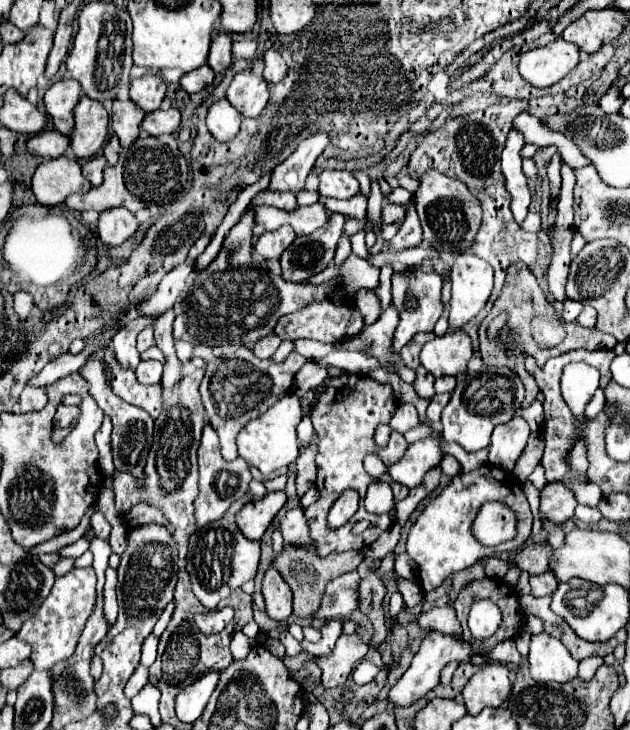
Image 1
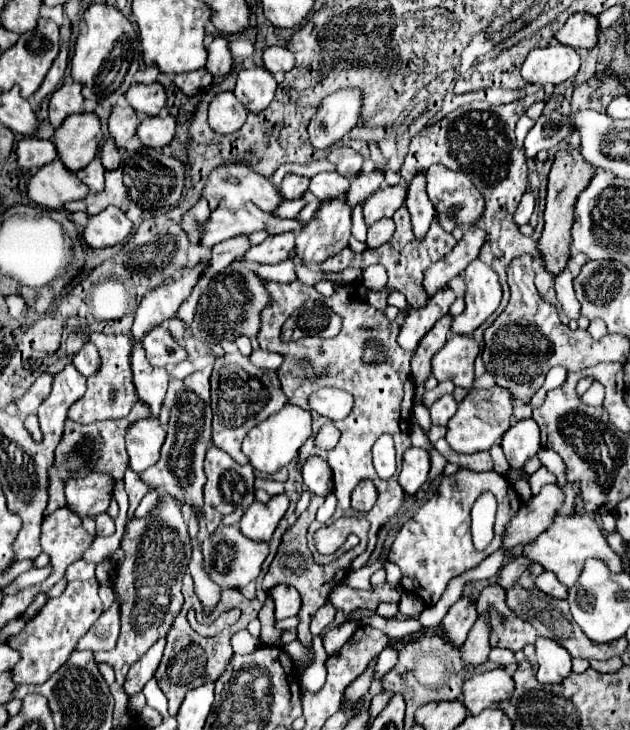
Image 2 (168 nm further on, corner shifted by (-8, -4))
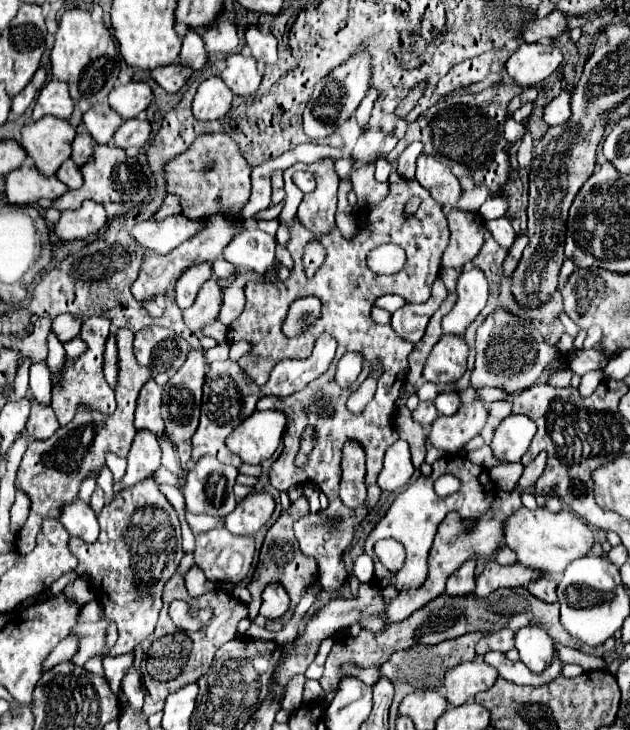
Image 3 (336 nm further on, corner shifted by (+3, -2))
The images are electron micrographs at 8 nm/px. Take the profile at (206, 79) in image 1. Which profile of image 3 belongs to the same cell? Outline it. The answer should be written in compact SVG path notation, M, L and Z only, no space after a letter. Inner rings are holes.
M176 62L176 64L170 64L170 66L154 68L154 70L150 72L150 76L152 76L152 80L154 80L160 88L164 88L166 92L180 92L180 90L188 84L188 80L190 80L190 76L192 76L192 70L188 70L186 66L180 66L180 64Z

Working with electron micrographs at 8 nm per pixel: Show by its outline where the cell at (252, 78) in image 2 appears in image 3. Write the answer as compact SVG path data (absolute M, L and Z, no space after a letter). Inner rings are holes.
M230 54L226 58L226 70L222 72L222 80L234 94L254 94L262 82L262 74L256 68L256 60L244 54Z

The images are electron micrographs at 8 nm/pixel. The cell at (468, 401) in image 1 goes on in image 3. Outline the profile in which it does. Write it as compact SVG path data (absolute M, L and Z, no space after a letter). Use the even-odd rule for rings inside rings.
M480 398L470 404L462 404L454 416L440 416L430 426L428 440L434 448L448 454L456 454L464 448L488 420L488 410Z

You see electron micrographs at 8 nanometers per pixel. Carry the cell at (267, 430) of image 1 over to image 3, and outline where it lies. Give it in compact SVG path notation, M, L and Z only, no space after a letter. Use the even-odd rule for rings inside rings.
M256 410L244 422L240 422L236 430L232 430L232 434L226 438L226 446L244 462L260 464L276 452L284 434L284 426L284 414L276 410Z

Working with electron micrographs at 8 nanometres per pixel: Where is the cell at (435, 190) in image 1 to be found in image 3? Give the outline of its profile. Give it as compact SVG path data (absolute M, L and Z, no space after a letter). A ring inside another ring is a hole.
M420 154L418 158L418 170L416 170L416 180L420 182L422 188L430 190L432 198L438 204L456 204L462 188L458 184L458 178L452 174L452 170L448 170L448 166L444 166L442 162L438 162L432 156Z

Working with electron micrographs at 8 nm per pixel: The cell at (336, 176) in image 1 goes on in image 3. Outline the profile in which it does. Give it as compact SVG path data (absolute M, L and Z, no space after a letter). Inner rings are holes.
M294 172L292 180L294 180L294 184L296 184L304 194L308 194L308 192L312 192L312 190L316 188L316 182L314 182L314 178L312 178L312 172Z

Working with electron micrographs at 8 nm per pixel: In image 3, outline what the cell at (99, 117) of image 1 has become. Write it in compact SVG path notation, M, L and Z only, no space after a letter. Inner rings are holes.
M44 116L34 124L26 124L20 134L20 146L26 156L32 158L36 170L44 176L52 176L62 162L70 158L70 144L76 130L66 120Z

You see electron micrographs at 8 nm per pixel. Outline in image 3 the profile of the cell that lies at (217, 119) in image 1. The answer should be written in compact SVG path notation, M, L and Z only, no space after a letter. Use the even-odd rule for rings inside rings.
M210 76L198 86L198 92L194 96L194 116L198 120L218 120L228 114L232 98L234 94L222 78Z

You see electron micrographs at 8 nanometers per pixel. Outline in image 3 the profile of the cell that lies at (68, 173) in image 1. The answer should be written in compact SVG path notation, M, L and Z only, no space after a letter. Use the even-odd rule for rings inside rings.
M24 162L20 168L12 170L6 176L6 198L10 204L32 204L40 198L56 200L68 188L56 176L36 174L34 166Z

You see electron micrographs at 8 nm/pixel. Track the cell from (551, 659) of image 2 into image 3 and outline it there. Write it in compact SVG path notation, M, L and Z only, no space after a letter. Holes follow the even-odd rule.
M530 624L514 632L514 646L520 654L520 660L532 670L538 672L548 666L554 656L554 642L544 628Z

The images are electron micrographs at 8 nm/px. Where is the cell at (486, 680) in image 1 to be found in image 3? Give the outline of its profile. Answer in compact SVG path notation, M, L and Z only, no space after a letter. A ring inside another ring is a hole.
M466 660L450 668L444 676L446 700L452 706L462 706L472 700L478 692L488 690L496 682L496 668L488 666L484 660Z

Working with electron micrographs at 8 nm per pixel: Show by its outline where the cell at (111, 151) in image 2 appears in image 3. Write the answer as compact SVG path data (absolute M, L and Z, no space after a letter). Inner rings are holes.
M76 134L74 142L72 142L72 158L78 166L82 166L84 162L88 162L92 158L92 148L94 148L94 142L92 142L92 136L90 134Z

